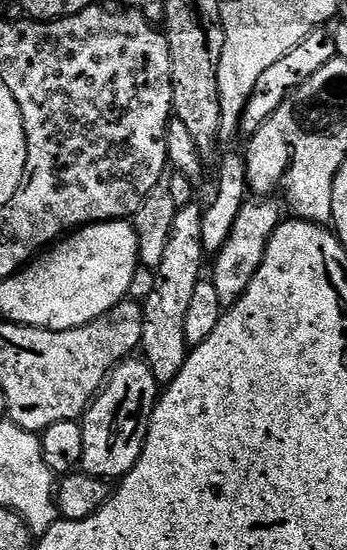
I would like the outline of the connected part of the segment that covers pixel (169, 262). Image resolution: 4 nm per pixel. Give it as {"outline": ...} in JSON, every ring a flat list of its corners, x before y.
{"outline":[[194,204,178,209,164,249,163,262,155,271,157,283,149,296,143,300,143,336,139,350,159,384,173,382,175,376,183,372,183,364,191,353,187,344,187,332,183,332,183,327,195,288,203,280,201,269,204,266,206,269,207,266,205,216,199,206]]}

